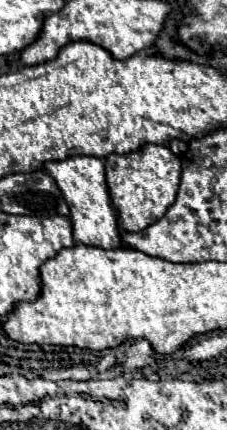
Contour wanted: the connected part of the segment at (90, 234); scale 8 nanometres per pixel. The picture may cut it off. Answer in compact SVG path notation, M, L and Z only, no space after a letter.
M91 155L67 157L63 161L49 161L43 171L59 185L63 199L71 211L71 225L75 241L101 249L121 247L121 229L117 227L117 215L111 207L107 183L105 183L105 159Z

